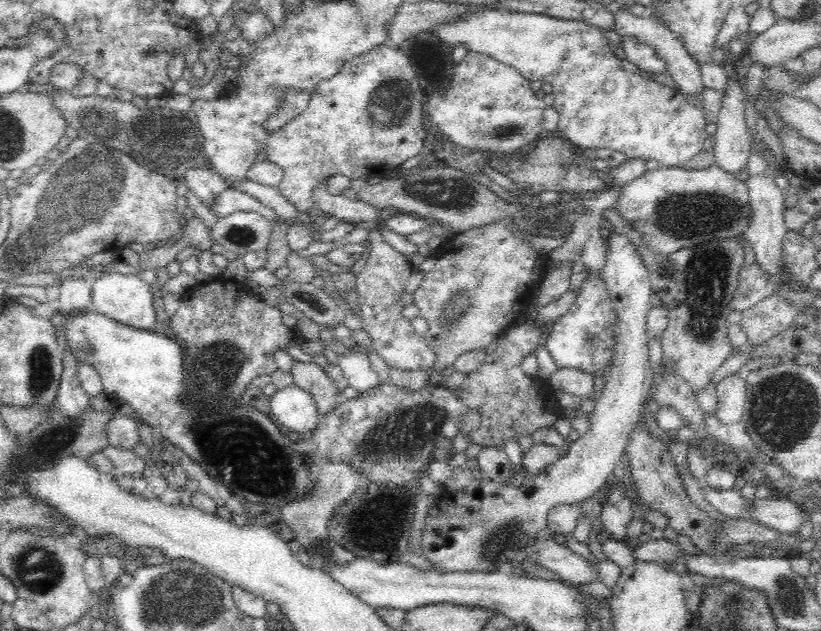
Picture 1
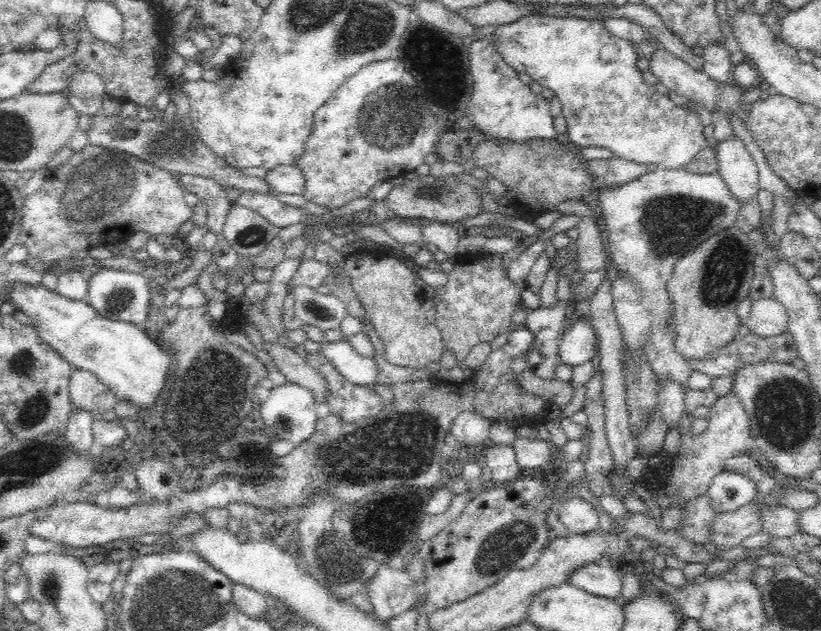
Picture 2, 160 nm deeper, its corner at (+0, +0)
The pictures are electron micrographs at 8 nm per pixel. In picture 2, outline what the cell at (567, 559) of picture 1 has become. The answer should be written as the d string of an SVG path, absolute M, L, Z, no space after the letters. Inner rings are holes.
M608 561L576 571L569 582L590 595L622 601L622 573Z

